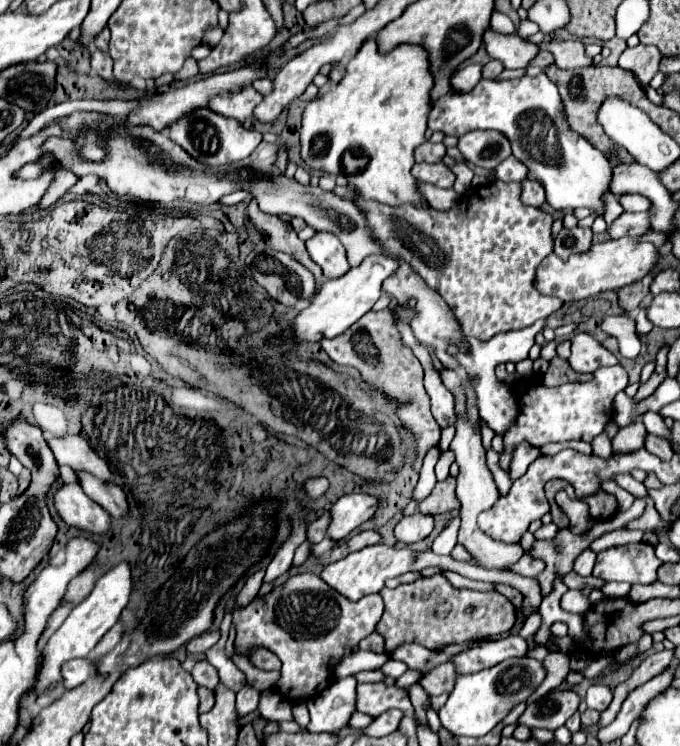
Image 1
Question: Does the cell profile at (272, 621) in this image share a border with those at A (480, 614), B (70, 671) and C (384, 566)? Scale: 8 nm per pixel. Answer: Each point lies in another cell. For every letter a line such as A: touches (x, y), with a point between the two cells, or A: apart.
A: touches (382, 610)
B: apart
C: touches (343, 594)

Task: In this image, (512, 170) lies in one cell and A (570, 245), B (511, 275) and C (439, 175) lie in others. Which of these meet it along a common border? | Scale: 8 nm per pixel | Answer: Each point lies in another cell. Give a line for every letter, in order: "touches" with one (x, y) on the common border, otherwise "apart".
A: apart
B: touches (508, 182)
C: apart

